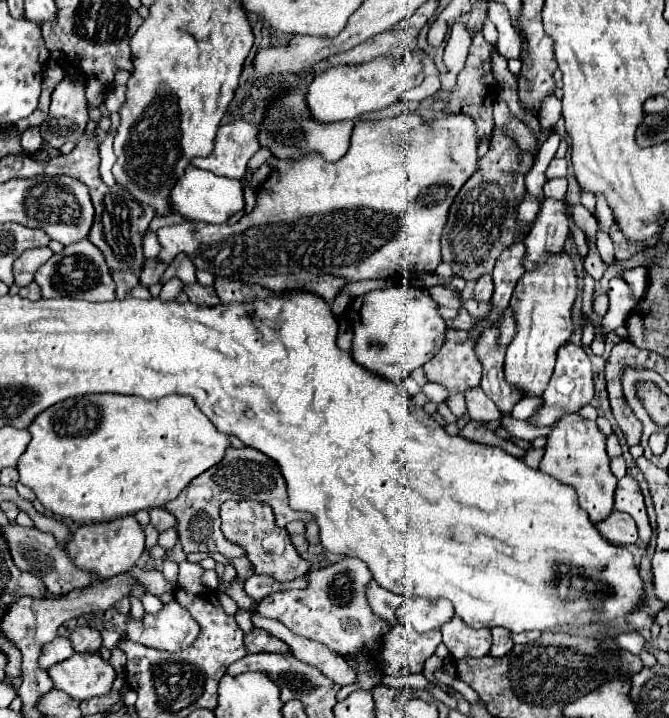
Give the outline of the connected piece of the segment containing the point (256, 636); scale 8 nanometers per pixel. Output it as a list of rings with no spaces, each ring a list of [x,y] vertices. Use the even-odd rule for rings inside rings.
[[[252,628],[252,632],[244,636],[244,644],[246,644],[246,652],[288,652],[290,650],[282,640],[258,628]]]

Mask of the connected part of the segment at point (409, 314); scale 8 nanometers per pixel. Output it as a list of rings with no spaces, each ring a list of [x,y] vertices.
[[[390,286],[362,294],[348,306],[346,316],[354,328],[352,358],[394,384],[404,382],[416,368],[434,358],[448,330],[430,292],[414,286]]]

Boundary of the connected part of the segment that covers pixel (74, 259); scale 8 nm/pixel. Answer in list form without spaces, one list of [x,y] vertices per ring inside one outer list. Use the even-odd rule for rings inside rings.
[[[76,242],[64,248],[62,254],[54,254],[38,272],[36,282],[42,288],[44,298],[80,298],[88,302],[116,300],[116,286],[112,282],[110,270],[106,266],[104,254],[90,242]]]

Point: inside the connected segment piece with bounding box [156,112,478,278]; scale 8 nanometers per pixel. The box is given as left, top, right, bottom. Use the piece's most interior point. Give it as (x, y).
(378, 211)

